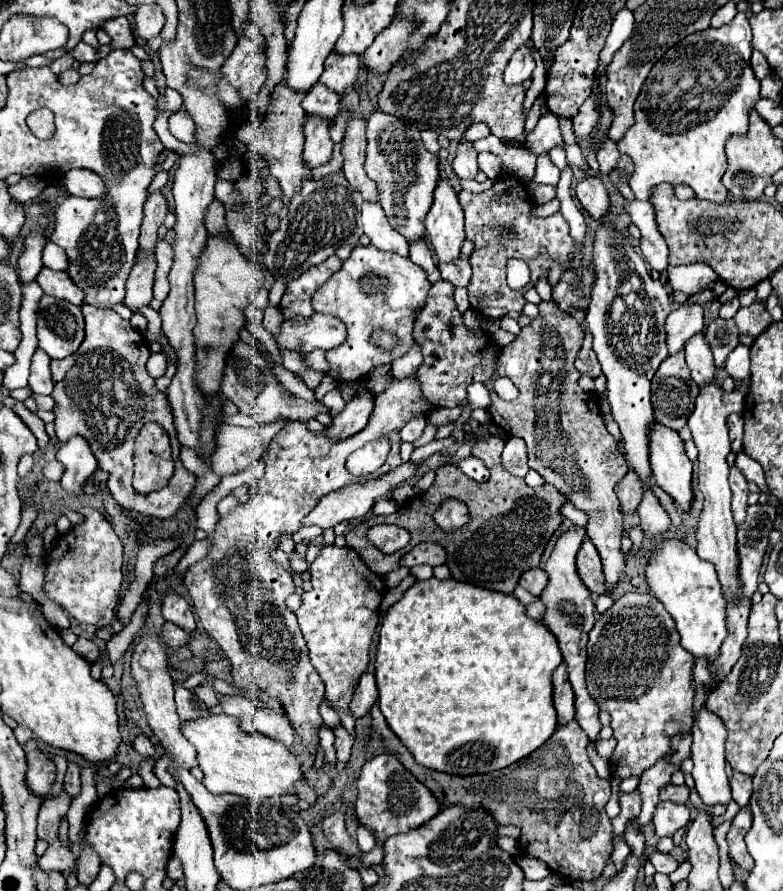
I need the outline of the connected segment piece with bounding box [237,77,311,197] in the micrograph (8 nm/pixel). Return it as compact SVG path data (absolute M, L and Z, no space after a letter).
M283 77L273 89L271 101L267 105L267 113L265 113L263 121L259 123L253 137L250 137L248 125L243 126L237 132L237 138L246 145L249 151L259 153L267 161L271 175L275 175L279 179L279 185L281 185L281 191L285 197L293 197L301 189L301 181L305 177L311 177L311 171L303 165L303 155L301 155L303 153L303 141L305 141L303 123L307 117L307 113L301 107L301 101L305 95L307 93L293 91L287 85L287 79Z

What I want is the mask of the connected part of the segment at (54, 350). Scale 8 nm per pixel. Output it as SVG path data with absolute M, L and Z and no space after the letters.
M43 295L37 309L37 339L39 347L51 359L65 359L83 343L83 315L81 307Z

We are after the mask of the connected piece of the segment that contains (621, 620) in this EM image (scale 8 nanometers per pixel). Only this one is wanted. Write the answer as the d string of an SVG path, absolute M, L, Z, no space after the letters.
M627 593L619 597L611 609L599 615L595 627L589 633L587 643L587 691L597 701L599 709L611 715L611 729L617 739L617 747L609 759L611 775L627 779L641 775L645 769L661 759L669 759L671 739L691 733L693 721L693 697L691 669L695 659L679 645L679 633L663 603L651 593Z

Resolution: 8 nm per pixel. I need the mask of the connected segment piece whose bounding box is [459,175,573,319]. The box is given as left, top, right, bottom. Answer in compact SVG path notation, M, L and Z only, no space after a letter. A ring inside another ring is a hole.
M503 175L493 183L489 191L469 193L461 191L459 201L465 213L465 231L467 239L475 243L475 251L469 259L473 267L473 277L469 283L469 301L471 309L479 311L485 317L501 319L509 311L521 311L525 305L523 293L535 285L539 275L549 271L549 263L557 259L563 267L569 267L573 239L569 235L569 225L559 213L547 219L535 219L529 215L533 207L527 187L521 179L513 175ZM539 247L547 247L547 255L539 255ZM509 257L523 259L531 269L531 281L525 289L511 289L505 281L505 263Z

